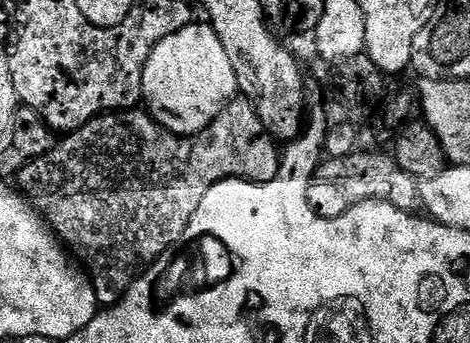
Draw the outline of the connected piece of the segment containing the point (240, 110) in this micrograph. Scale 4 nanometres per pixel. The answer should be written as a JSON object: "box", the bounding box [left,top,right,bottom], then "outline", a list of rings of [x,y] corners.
{"box":[16,99,282,307],"outline":[[[245,99],[229,101],[220,111],[217,119],[204,131],[195,133],[193,137],[179,137],[177,133],[169,133],[164,126],[158,124],[150,116],[149,112],[143,111],[138,107],[125,111],[103,113],[100,117],[93,117],[84,127],[67,132],[63,137],[66,138],[63,141],[61,138],[53,149],[50,149],[44,155],[40,155],[34,161],[30,161],[18,172],[16,185],[22,196],[41,213],[42,220],[53,229],[54,236],[84,266],[85,272],[93,280],[94,294],[99,306],[102,307],[115,305],[129,291],[130,284],[134,281],[135,277],[139,276],[140,270],[143,267],[153,265],[154,260],[161,253],[169,253],[181,241],[184,231],[192,219],[192,215],[196,215],[196,207],[200,207],[200,203],[204,200],[204,195],[208,195],[208,191],[212,186],[221,181],[233,180],[252,185],[263,185],[272,179],[276,179],[276,175],[282,166],[279,142],[270,136],[270,132],[266,130],[264,123],[260,119],[260,115],[256,115],[253,103]]]}

